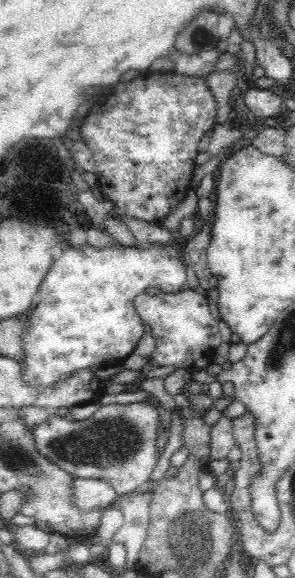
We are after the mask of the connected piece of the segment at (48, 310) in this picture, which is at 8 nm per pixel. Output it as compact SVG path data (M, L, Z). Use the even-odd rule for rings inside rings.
M86 243L84 249L74 249L74 247L66 247L62 257L56 259L52 263L52 269L46 273L44 281L40 283L40 291L37 290L38 295L34 297L34 305L36 309L30 315L30 321L26 319L26 333L21 338L21 356L18 362L21 363L22 381L26 385L32 385L33 388L50 387L56 385L59 381L67 380L72 377L72 373L78 373L82 369L100 369L119 365L123 359L134 352L141 335L147 330L147 327L142 323L139 313L136 311L134 299L139 293L144 293L148 287L158 287L164 293L178 293L182 289L182 285L186 283L186 266L184 261L182 265L182 251L180 247L172 247L168 244L156 244L150 249L136 249L136 247L92 247Z

